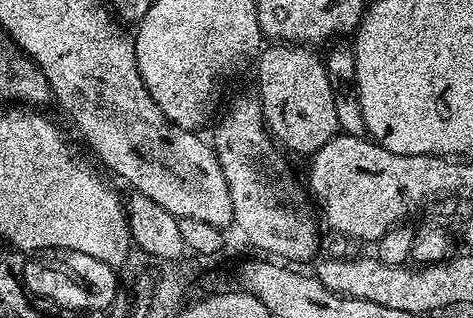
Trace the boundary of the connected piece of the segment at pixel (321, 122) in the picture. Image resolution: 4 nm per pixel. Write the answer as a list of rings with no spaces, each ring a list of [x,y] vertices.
[[[277,41],[266,46],[255,63],[258,91],[256,94],[259,96],[265,126],[282,148],[285,146],[287,150],[294,151],[297,155],[305,155],[304,157],[312,157],[316,151],[323,149],[323,145],[327,145],[327,141],[339,134],[335,117],[335,97],[331,97],[331,81],[327,81],[327,69],[322,56],[317,56],[313,51],[316,50],[305,45]]]

